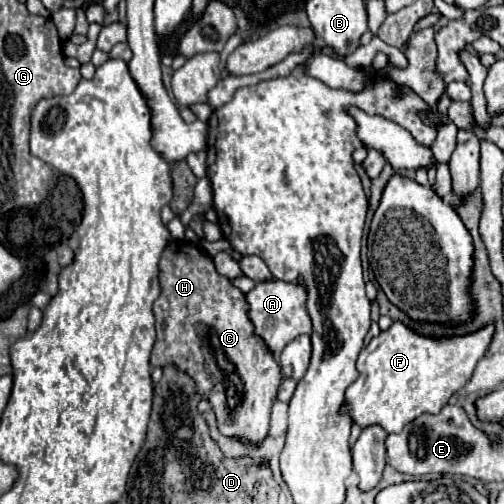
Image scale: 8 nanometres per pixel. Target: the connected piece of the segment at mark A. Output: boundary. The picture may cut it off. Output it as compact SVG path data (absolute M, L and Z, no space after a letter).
M268 281L268 283L258 283L248 295L250 303L250 317L256 327L256 335L260 335L270 351L278 357L282 349L296 339L302 333L312 333L312 321L308 321L308 311L304 309L306 293L302 285L288 285L286 281Z

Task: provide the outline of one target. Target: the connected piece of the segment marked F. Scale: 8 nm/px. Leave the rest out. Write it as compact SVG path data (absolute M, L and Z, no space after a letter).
M400 321L392 323L388 331L382 331L376 339L370 341L368 347L362 349L358 357L358 371L360 377L346 389L346 401L340 407L340 413L348 415L352 423L360 425L362 429L370 425L380 425L386 433L400 433L404 425L420 417L422 413L440 413L440 409L448 403L452 393L462 389L474 373L476 363L484 357L490 339L494 333L494 325L488 325L472 335L466 337L448 337L448 339L430 339L416 335Z

